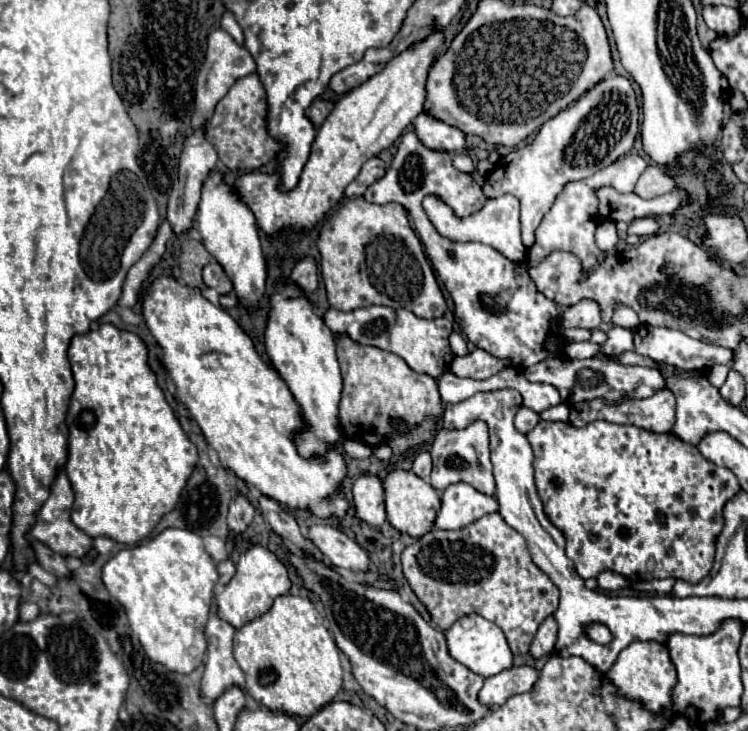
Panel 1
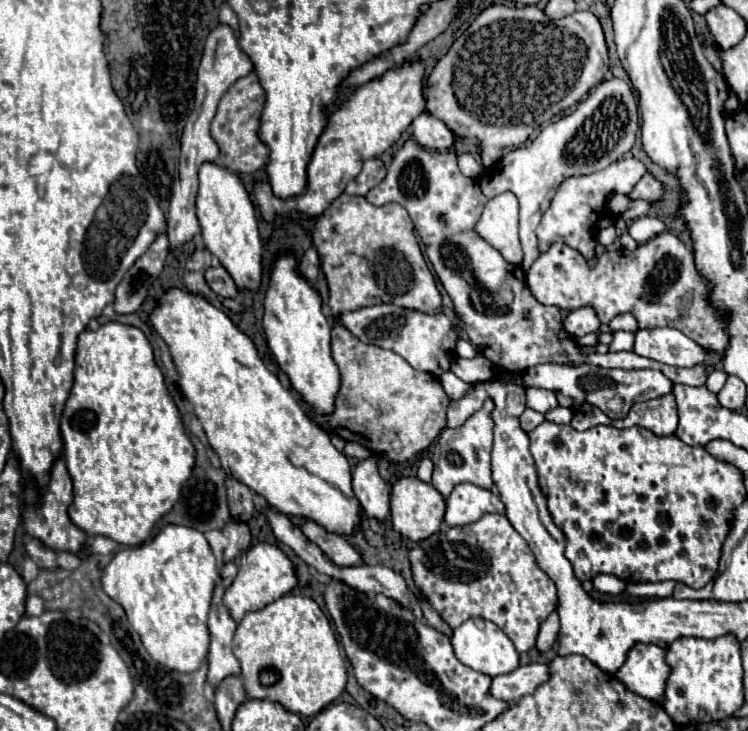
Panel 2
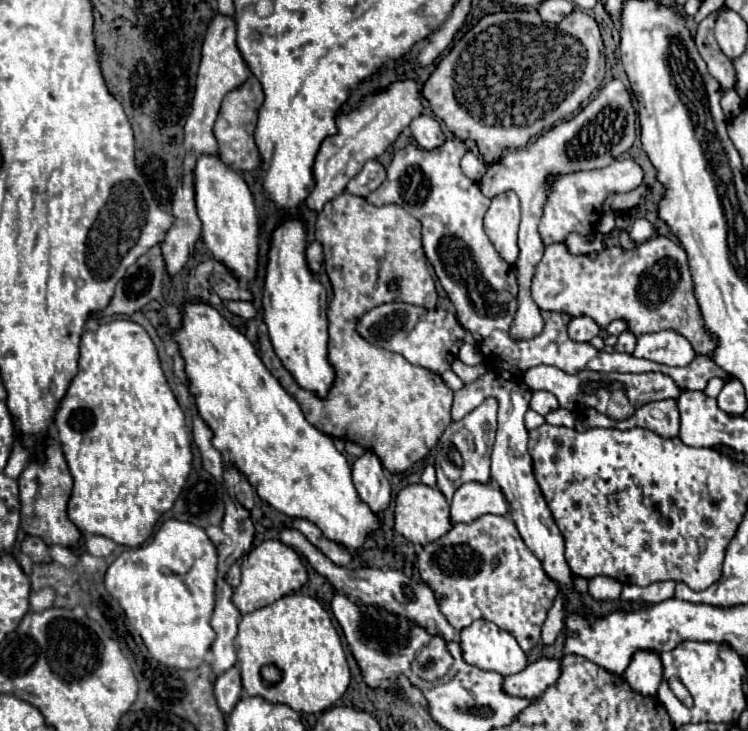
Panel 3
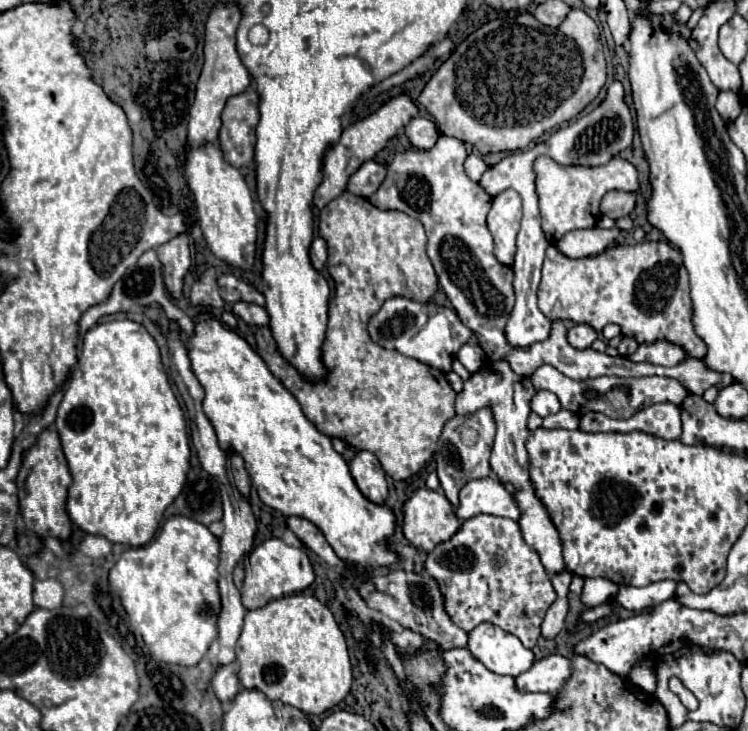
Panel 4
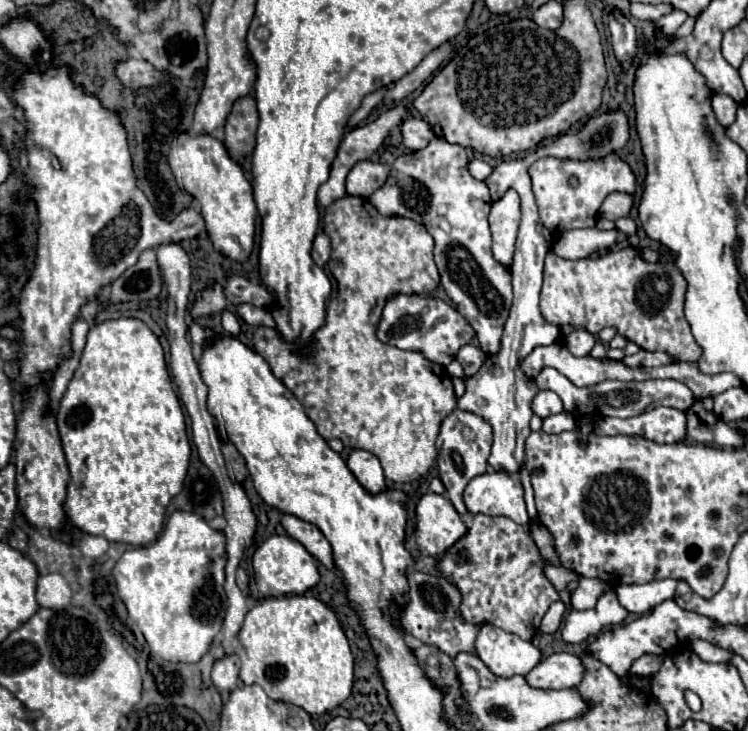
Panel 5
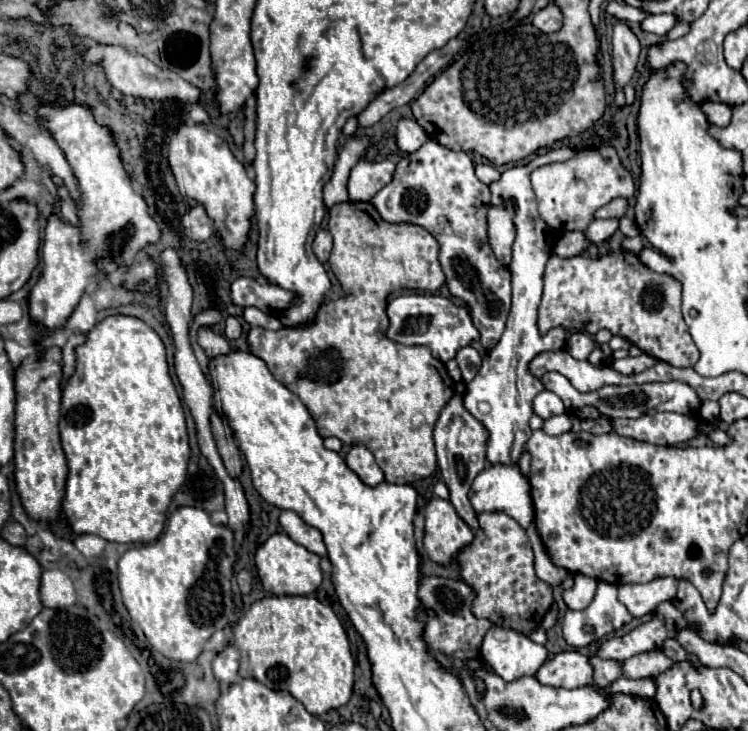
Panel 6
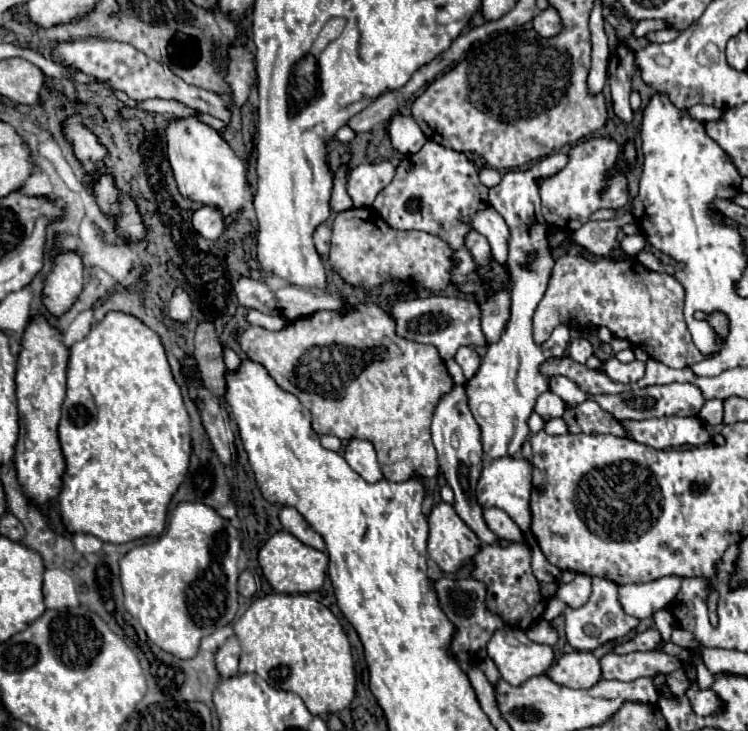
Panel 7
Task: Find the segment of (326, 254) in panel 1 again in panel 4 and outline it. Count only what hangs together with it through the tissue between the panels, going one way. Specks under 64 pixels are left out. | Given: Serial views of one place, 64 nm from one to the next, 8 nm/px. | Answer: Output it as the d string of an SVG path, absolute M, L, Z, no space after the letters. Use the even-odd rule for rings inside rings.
M342 192L320 212L318 234L328 244L326 268L336 282L336 296L328 308L328 330L322 346L322 360L328 368L326 380L322 384L304 382L296 368L292 368L280 356L272 332L268 328L260 328L256 332L256 350L270 368L270 372L284 384L286 390L294 394L306 418L322 434L340 438L356 450L368 450L376 454L386 474L390 474L394 480L406 480L418 470L422 470L432 458L444 424L454 416L456 392L448 384L444 372L434 370L426 364L418 364L418 360L410 360L400 352L386 350L374 344L366 332L366 320L370 320L370 316L374 316L374 312L378 312L378 308L394 296L404 296L422 303L432 301L436 294L438 278L434 274L430 258L426 256L424 226L420 220L410 218L400 210L380 210L362 196Z

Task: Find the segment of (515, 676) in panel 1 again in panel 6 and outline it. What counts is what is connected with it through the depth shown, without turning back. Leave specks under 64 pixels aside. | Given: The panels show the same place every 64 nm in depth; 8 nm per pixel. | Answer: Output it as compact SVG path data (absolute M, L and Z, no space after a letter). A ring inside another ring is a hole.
M574 650L556 654L554 658L546 660L534 674L540 684L554 688L582 688L590 684L590 676L592 668L588 658Z

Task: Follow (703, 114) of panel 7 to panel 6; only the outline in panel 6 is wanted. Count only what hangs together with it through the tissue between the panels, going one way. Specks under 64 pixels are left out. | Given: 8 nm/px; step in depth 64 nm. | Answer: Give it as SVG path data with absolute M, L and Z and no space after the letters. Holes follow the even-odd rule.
M706 102L702 106L702 110L706 112L706 116L710 118L712 124L716 126L728 126L730 124L730 118L732 118L732 106L728 104L722 104L722 102Z

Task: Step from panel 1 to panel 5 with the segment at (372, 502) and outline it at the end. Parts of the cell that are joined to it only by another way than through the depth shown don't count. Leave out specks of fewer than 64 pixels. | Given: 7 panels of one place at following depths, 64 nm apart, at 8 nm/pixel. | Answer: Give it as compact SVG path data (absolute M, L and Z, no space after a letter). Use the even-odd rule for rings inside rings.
M354 450L348 458L348 468L370 494L380 494L386 490L386 480L378 458L366 450Z

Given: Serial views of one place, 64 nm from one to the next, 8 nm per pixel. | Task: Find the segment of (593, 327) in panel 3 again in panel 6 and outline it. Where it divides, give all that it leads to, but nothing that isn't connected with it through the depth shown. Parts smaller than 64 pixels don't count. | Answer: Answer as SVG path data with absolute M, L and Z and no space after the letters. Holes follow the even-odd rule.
M574 332L568 340L566 340L566 350L576 358L576 360L586 360L588 354L594 350L594 340L588 334L582 332Z

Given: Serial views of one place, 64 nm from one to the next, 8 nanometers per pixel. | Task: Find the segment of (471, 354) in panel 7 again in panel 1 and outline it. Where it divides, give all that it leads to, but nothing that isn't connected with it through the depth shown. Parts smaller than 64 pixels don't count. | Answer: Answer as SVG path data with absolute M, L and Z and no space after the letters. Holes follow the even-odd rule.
M452 332L452 334L448 336L448 344L450 344L450 348L452 348L452 352L454 352L456 356L464 356L464 354L468 352L466 340L464 340L458 332Z

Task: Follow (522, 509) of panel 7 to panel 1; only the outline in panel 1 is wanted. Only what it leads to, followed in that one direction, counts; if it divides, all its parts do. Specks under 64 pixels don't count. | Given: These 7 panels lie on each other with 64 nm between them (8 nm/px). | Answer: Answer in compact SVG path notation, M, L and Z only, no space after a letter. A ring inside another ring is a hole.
M452 484L440 496L440 512L434 526L440 530L458 530L496 510L498 502L492 496L480 494L470 484Z

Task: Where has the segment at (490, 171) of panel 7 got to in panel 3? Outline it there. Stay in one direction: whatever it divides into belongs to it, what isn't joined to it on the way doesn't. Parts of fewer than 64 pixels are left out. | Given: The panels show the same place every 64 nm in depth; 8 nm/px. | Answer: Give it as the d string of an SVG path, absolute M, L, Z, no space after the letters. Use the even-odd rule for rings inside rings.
M466 152L466 154L462 156L460 166L462 166L462 172L464 172L470 180L474 180L474 182L478 182L478 180L482 178L482 172L486 172L486 164L484 164L482 160L478 160L472 152Z

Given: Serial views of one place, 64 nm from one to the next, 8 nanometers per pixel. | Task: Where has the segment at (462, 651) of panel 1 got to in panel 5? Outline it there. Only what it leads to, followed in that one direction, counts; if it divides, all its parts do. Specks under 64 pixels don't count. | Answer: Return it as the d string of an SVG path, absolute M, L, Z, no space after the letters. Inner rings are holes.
M492 624L480 626L474 640L474 652L490 668L490 672L502 678L516 674L524 676L540 662L540 650L532 642L508 634Z

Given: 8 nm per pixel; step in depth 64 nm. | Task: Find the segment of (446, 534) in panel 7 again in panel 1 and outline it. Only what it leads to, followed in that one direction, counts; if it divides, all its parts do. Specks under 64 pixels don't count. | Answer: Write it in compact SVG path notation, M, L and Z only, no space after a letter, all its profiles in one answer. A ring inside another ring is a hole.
M392 470L382 480L382 486L384 486L386 518L390 520L390 524L396 530L400 530L404 534L410 534L414 538L420 538L420 536L424 536L426 532L432 530L434 516L438 514L440 496L436 494L436 490L428 482L424 482L422 478L418 478L410 470Z

